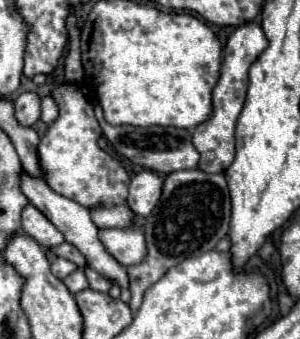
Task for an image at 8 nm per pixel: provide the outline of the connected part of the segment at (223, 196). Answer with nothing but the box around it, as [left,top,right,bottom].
[127,169,231,313]

